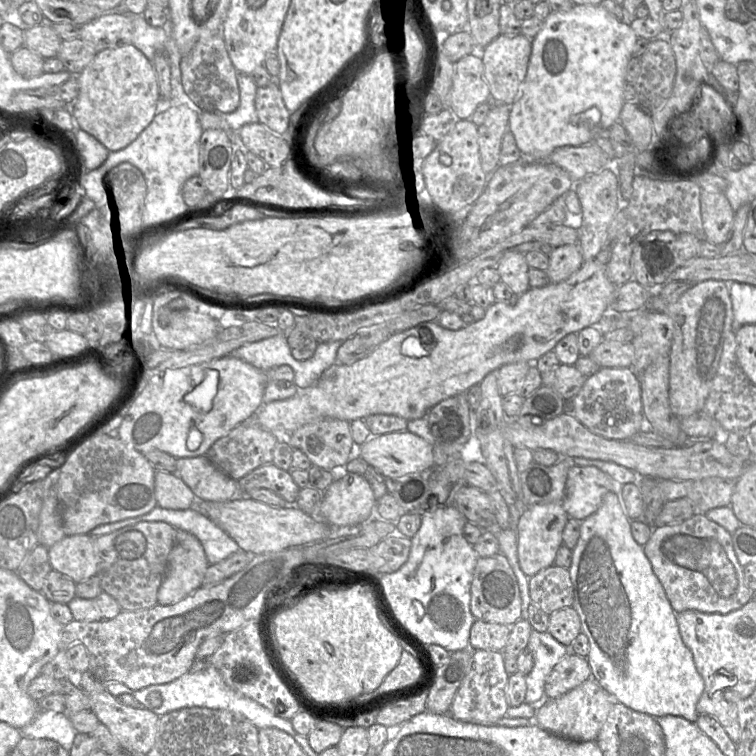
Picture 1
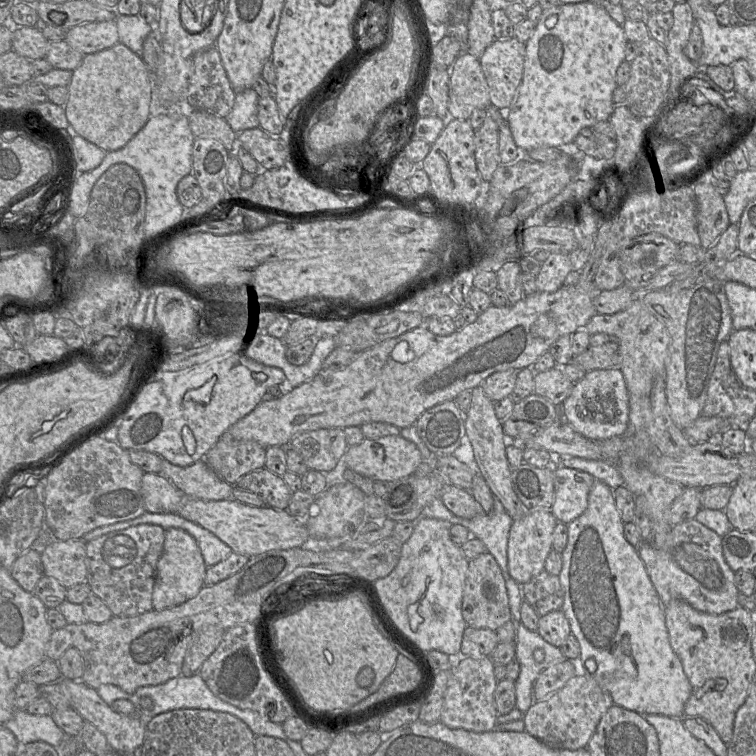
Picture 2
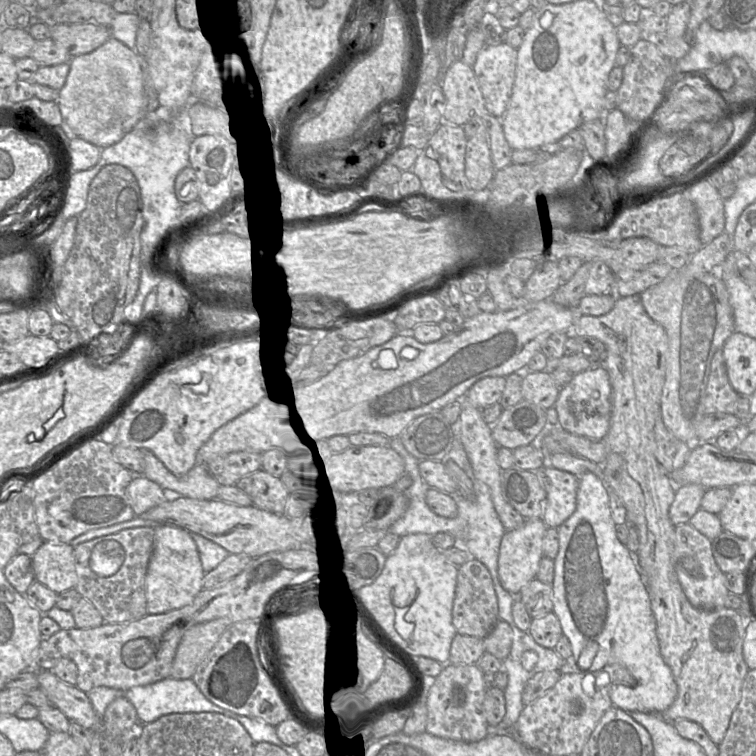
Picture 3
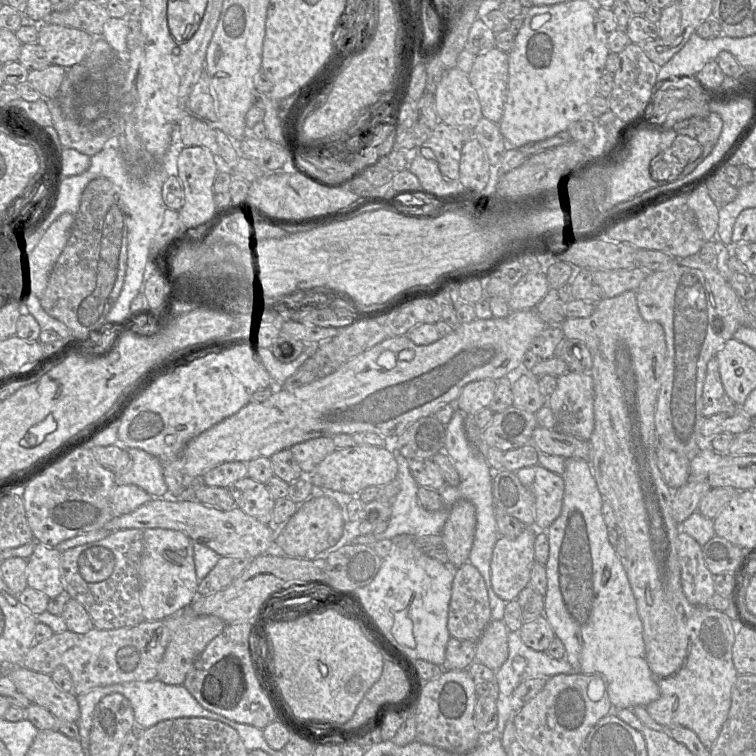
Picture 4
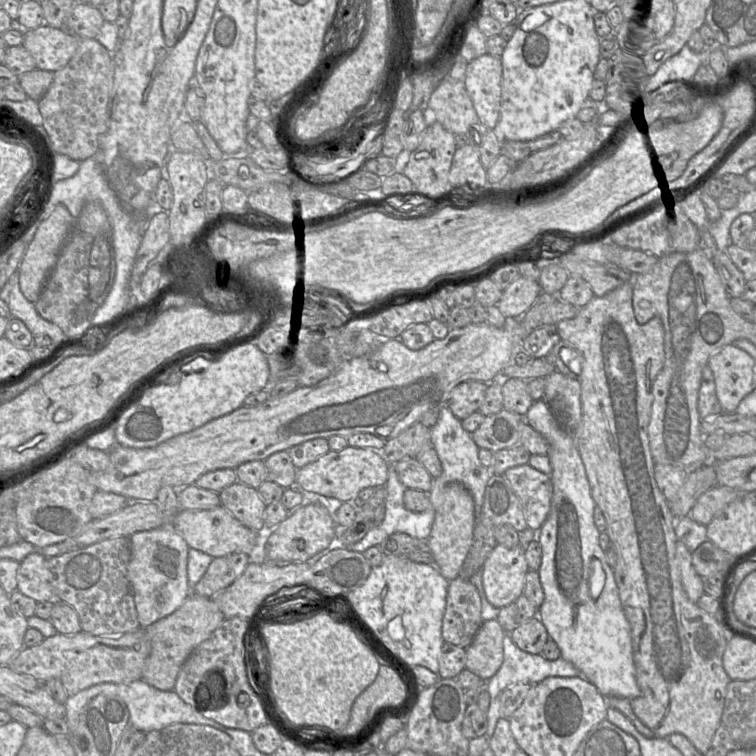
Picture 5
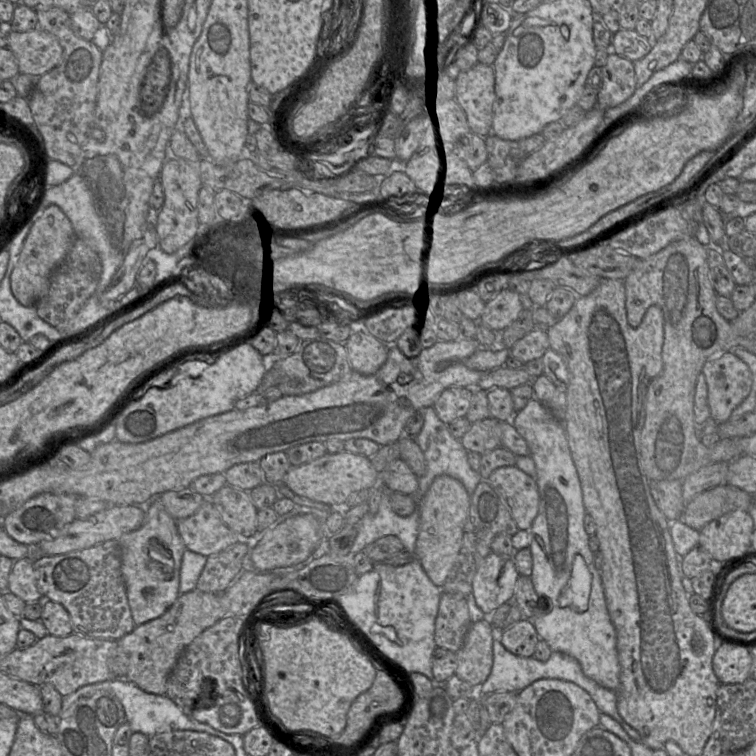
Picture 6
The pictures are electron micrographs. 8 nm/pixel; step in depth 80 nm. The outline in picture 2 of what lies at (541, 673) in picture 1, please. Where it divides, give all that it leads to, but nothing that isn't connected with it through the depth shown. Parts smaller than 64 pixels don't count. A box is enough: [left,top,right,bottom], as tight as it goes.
[515,625,566,713]

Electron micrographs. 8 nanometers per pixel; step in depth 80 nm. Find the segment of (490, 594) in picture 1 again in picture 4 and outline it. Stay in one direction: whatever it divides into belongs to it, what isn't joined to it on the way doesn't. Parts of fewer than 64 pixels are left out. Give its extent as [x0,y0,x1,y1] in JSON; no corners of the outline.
[447,562,491,642]

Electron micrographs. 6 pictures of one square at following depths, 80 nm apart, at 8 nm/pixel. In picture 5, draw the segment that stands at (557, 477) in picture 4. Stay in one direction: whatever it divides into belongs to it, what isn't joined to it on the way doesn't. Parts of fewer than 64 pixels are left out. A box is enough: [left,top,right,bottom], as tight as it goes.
[503,464,551,530]

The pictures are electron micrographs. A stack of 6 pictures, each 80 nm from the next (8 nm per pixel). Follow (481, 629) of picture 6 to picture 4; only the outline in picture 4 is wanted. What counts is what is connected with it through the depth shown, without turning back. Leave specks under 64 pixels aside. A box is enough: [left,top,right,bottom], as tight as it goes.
[474,620,509,671]

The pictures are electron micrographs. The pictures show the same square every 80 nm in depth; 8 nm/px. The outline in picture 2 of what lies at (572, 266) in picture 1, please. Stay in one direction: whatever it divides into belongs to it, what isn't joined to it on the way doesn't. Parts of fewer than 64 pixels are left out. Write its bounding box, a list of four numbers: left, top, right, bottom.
[536,253,572,292]

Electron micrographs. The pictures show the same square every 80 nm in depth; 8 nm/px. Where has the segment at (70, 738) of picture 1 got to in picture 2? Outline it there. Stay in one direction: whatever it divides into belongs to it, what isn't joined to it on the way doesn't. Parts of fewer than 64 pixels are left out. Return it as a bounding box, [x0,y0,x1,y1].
[4,710,66,747]

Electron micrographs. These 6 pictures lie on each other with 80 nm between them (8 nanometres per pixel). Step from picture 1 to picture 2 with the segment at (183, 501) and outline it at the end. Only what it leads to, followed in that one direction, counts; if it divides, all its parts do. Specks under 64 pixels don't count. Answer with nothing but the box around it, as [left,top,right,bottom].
[142,473,184,513]

